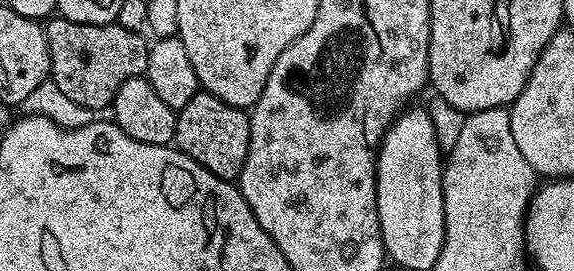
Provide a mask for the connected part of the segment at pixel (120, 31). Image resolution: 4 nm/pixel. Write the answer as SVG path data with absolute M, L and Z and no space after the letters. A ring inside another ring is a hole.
M60 16L50 17L44 27L51 79L68 99L83 108L112 106L115 92L119 92L127 80L142 77L145 73L150 43L144 42L136 30L128 30L116 22L75 24Z

